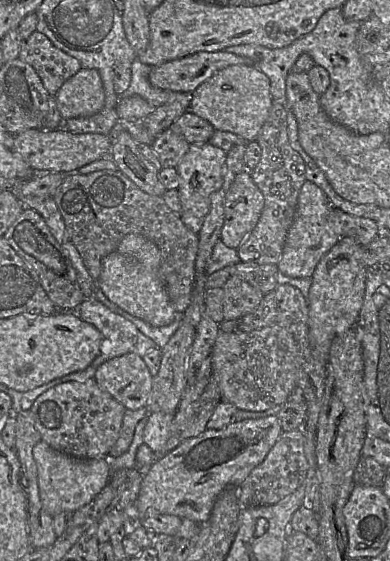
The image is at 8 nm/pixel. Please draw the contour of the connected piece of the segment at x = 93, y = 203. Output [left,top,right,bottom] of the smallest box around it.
[52,169,199,314]

